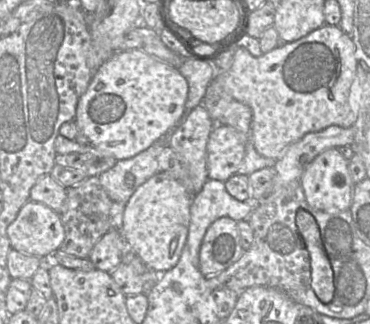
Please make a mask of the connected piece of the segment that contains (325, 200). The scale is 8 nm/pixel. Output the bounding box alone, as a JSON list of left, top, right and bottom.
[300,148,354,213]

